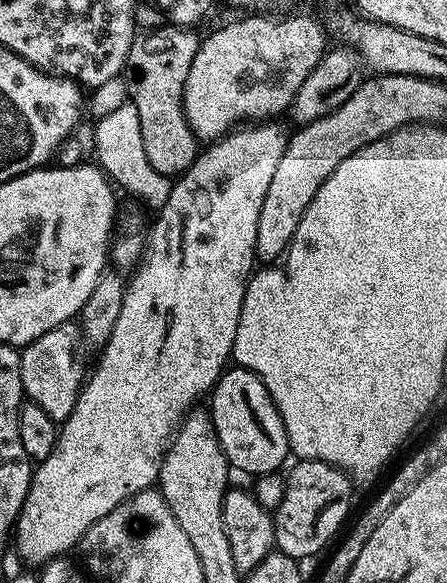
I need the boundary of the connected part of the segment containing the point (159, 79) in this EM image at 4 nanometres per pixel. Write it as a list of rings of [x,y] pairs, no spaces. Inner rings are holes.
[[[162,26],[156,31],[146,31],[133,41],[127,54],[127,62],[123,73],[123,81],[129,87],[128,99],[138,111],[139,126],[142,127],[143,147],[147,161],[159,174],[168,178],[180,177],[181,173],[191,167],[199,155],[199,142],[194,136],[183,110],[183,94],[187,82],[187,70],[191,70],[191,62],[195,62],[195,54],[199,43],[196,31],[185,26]]]

